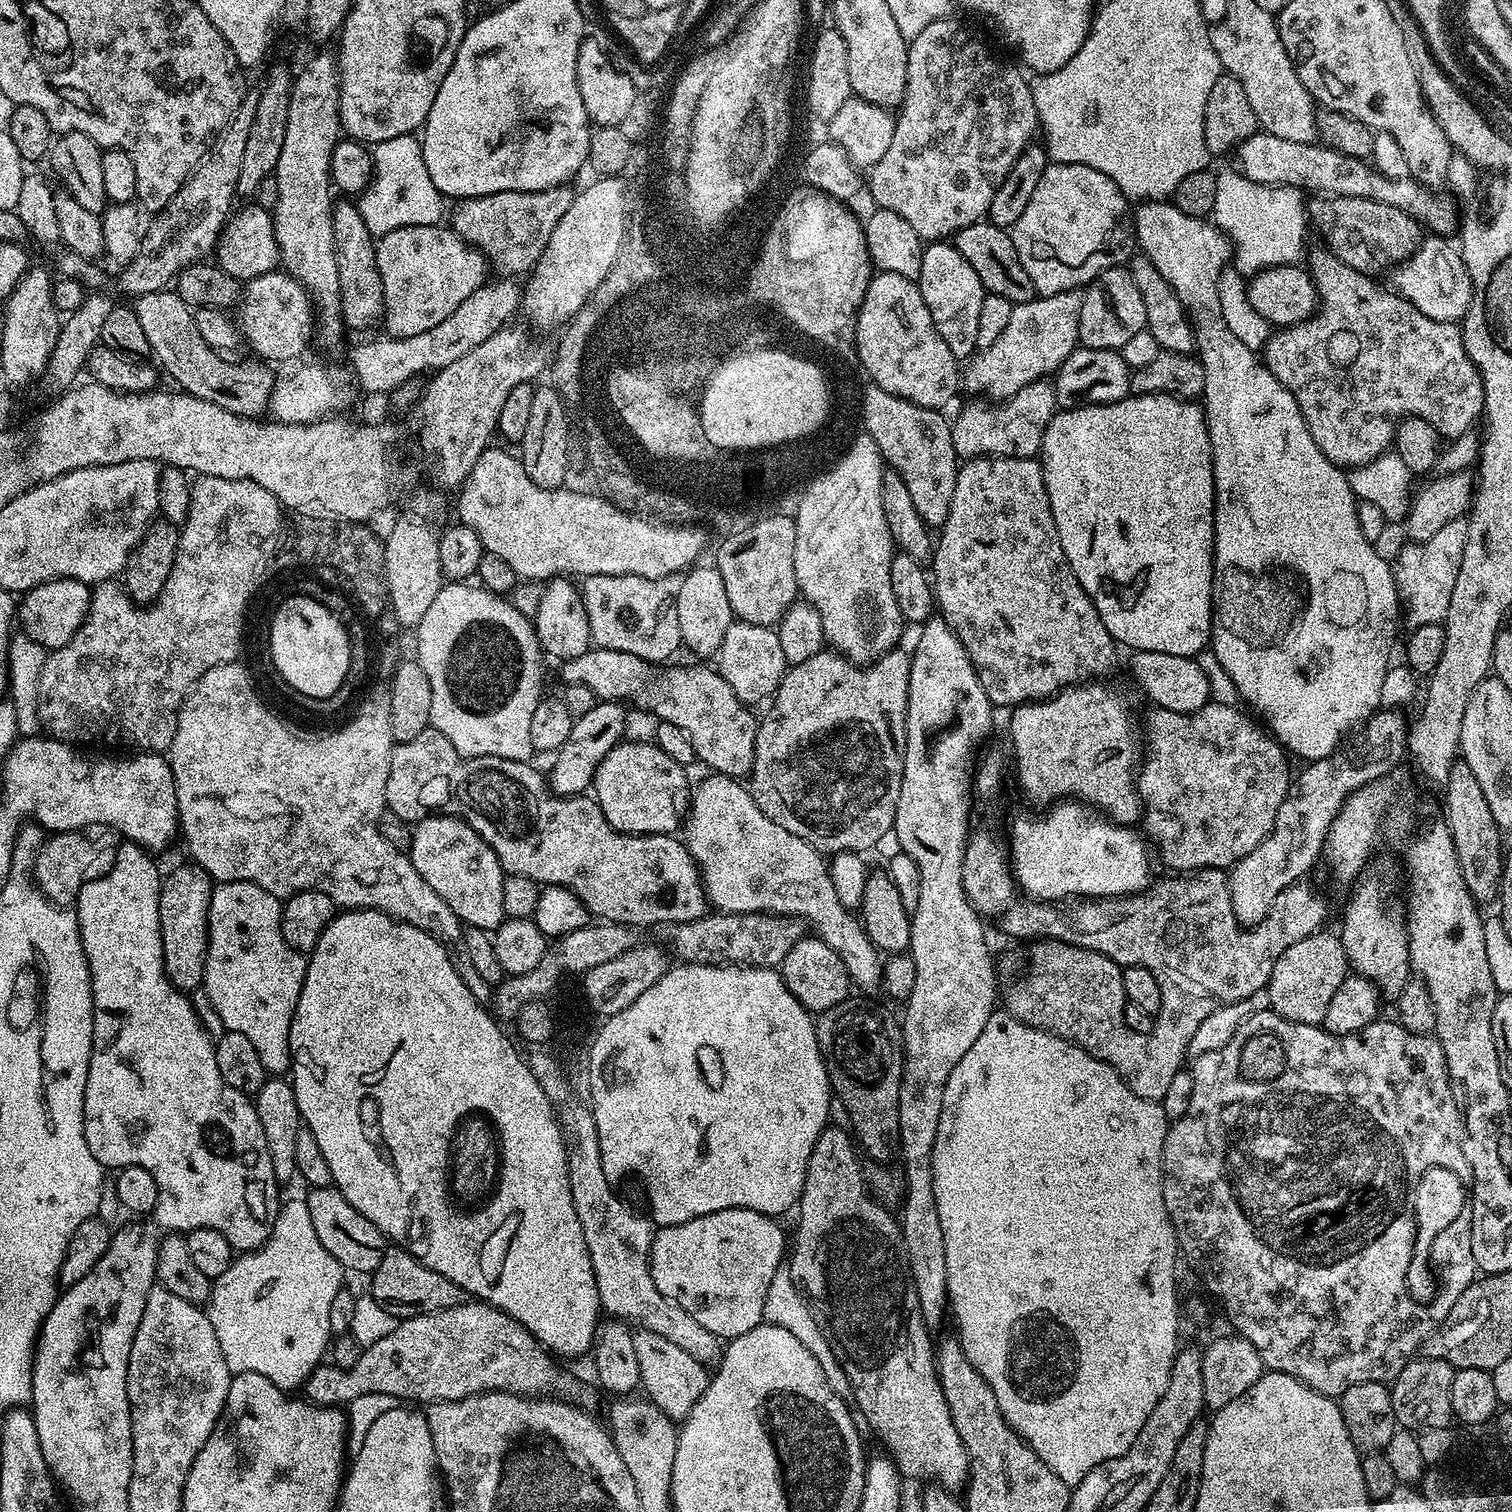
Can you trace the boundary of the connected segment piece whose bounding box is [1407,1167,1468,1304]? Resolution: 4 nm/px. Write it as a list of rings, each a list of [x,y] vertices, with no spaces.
[[[1432,1167],[1424,1172],[1413,1192],[1416,1233],[1415,1250],[1412,1251],[1410,1266],[1407,1268],[1407,1288],[1412,1300],[1429,1304],[1437,1295],[1437,1277],[1430,1263],[1432,1237],[1453,1222],[1462,1212],[1468,1200],[1468,1190],[1455,1169]]]

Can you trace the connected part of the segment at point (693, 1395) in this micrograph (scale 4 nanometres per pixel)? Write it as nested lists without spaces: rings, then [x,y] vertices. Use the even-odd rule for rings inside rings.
[[[636,1330],[633,1331],[632,1337],[634,1351],[638,1354],[640,1383],[643,1391],[648,1391],[645,1392],[647,1399],[657,1404],[672,1421],[683,1421],[706,1390],[710,1379],[709,1369],[694,1358],[690,1358],[690,1354],[680,1352],[678,1346],[674,1346],[674,1342],[666,1342],[666,1338],[658,1334]]]

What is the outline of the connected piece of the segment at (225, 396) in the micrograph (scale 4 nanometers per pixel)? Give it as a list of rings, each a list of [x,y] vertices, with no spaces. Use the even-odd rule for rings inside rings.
[[[163,290],[137,296],[132,307],[149,339],[152,356],[160,362],[181,391],[248,419],[257,419],[269,409],[276,385],[276,377],[269,369],[271,367],[256,360],[232,362],[233,359],[212,349],[196,328],[191,307],[179,297],[177,291]]]

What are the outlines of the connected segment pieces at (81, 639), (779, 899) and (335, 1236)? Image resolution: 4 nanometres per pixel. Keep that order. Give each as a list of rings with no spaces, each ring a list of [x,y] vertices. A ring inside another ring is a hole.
[[[197,475],[191,481],[189,494],[189,512],[182,527],[179,529],[180,541],[174,558],[174,570],[170,570],[170,578],[166,578],[166,586],[157,600],[147,606],[135,604],[129,598],[127,591],[116,580],[105,580],[103,584],[92,588],[92,601],[90,610],[84,619],[83,626],[66,642],[66,646],[53,648],[48,652],[48,657],[42,668],[42,678],[38,680],[38,718],[41,729],[49,737],[62,740],[73,746],[96,746],[101,744],[104,750],[135,750],[137,753],[154,752],[167,753],[168,747],[174,742],[174,730],[178,726],[178,714],[184,705],[188,693],[195,688],[202,674],[219,664],[231,664],[237,659],[240,652],[240,643],[244,640],[244,615],[250,612],[250,607],[245,603],[249,588],[257,578],[257,573],[268,557],[269,549],[273,544],[273,533],[277,527],[276,497],[270,494],[258,482],[248,480],[231,480],[230,478],[214,478],[213,476]]]
[[[708,774],[708,777],[701,782],[700,785],[695,785],[694,791],[690,796],[688,805],[688,815],[682,825],[682,839],[688,847],[688,852],[696,860],[696,866],[700,869],[700,878],[704,882],[705,897],[713,909],[719,910],[721,913],[729,912],[762,912],[773,916],[787,916],[795,918],[805,925],[812,928],[815,935],[822,941],[826,942],[826,946],[830,946],[830,950],[834,950],[834,954],[838,954],[842,958],[844,965],[848,967],[848,974],[853,985],[856,984],[864,992],[879,993],[882,988],[884,979],[884,960],[882,953],[876,949],[874,942],[870,942],[870,938],[864,933],[864,925],[859,919],[846,907],[842,906],[842,902],[838,902],[838,894],[834,891],[834,882],[828,873],[829,861],[816,849],[810,846],[810,842],[802,842],[802,838],[798,838],[798,834],[790,834],[790,830],[782,830],[782,826],[778,826],[778,822],[774,822],[770,818],[766,818],[766,814],[762,814],[762,810],[754,802],[751,791],[747,787],[744,788],[739,779],[730,776],[721,776],[719,774]]]
[[[334,1186],[311,1189],[305,1201],[319,1242],[345,1271],[358,1272],[365,1276],[375,1272],[386,1251],[386,1238],[378,1228],[363,1218],[358,1210],[354,1210],[354,1206],[350,1206],[350,1202]]]

